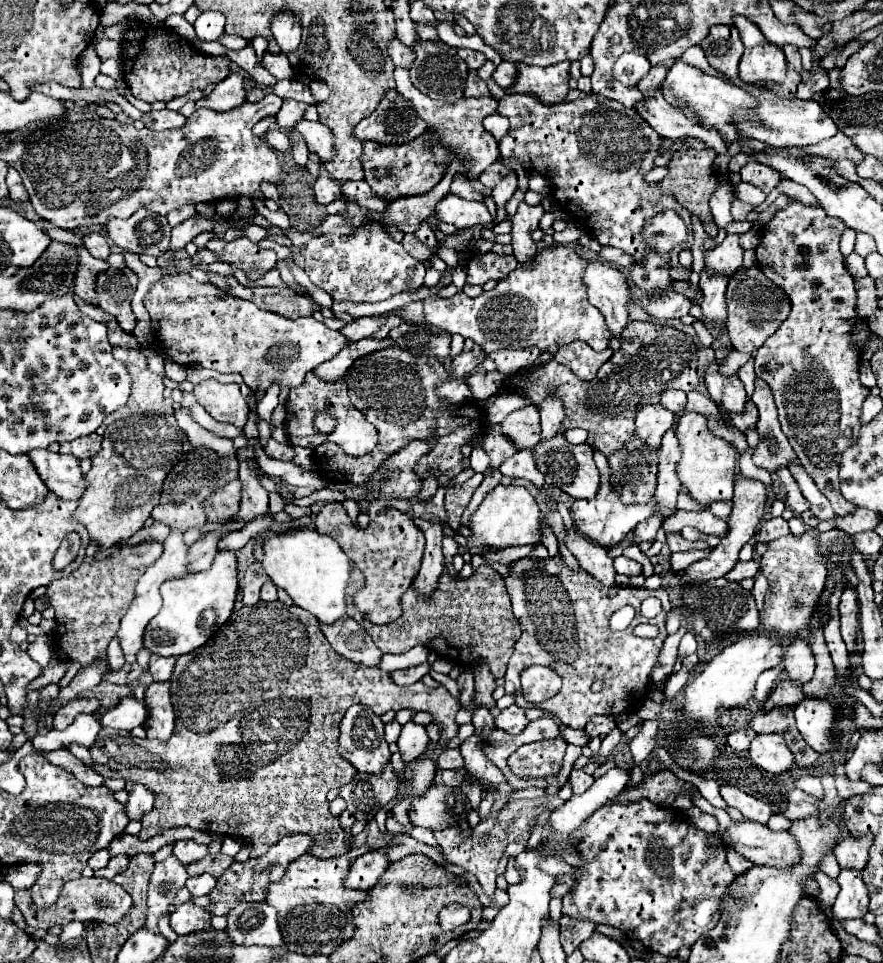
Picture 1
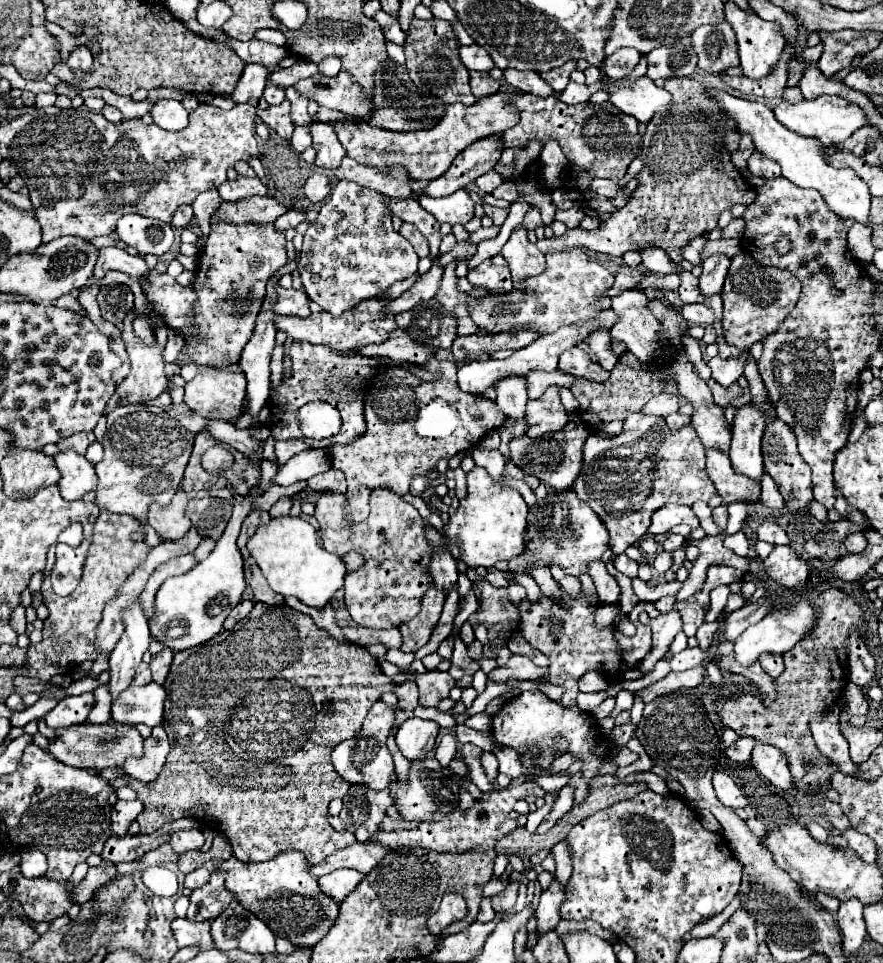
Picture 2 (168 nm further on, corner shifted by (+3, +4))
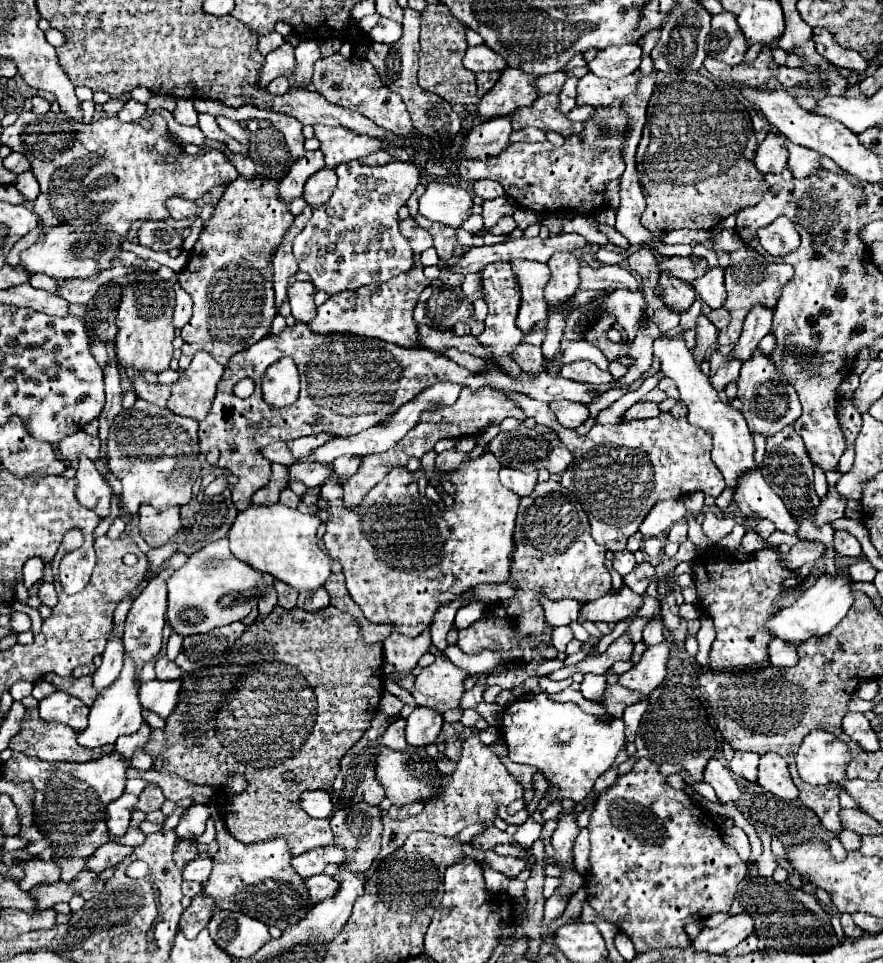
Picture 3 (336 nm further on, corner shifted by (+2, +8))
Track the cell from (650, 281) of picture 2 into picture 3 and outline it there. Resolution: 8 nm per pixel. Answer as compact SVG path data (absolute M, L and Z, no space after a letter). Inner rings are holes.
M583 265L579 289L641 289L637 279L619 265L601 265L597 269Z

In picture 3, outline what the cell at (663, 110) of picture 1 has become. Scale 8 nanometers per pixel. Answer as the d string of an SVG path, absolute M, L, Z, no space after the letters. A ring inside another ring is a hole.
M587 73L579 79L577 85L577 105L593 105L593 107L609 107L613 101L627 101L629 95L637 93L639 73L631 73L623 79L611 81L601 79L595 73Z

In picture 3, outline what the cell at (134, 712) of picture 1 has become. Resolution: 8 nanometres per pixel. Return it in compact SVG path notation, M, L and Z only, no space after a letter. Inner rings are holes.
M145 681L139 687L139 701L143 709L157 713L161 719L167 719L177 705L177 695L181 681Z

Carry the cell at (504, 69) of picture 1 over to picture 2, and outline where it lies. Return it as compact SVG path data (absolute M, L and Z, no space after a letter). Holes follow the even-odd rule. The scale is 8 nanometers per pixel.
M506 69L504 79L512 87L516 87L524 93L538 95L538 97L550 97L554 93L554 89L538 73L522 73L522 71L516 71L516 69Z

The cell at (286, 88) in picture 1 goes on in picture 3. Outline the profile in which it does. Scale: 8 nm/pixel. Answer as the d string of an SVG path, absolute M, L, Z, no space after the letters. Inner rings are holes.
M339 53L319 59L315 63L315 73L313 73L313 85L317 93L321 93L329 103L337 103L341 107L359 111L361 115L367 115L373 119L377 125L385 127L387 131L399 133L399 135L409 135L415 133L413 123L409 119L409 113L401 101L401 97L389 87L385 87L377 75L377 69L367 61L367 59L343 59Z

